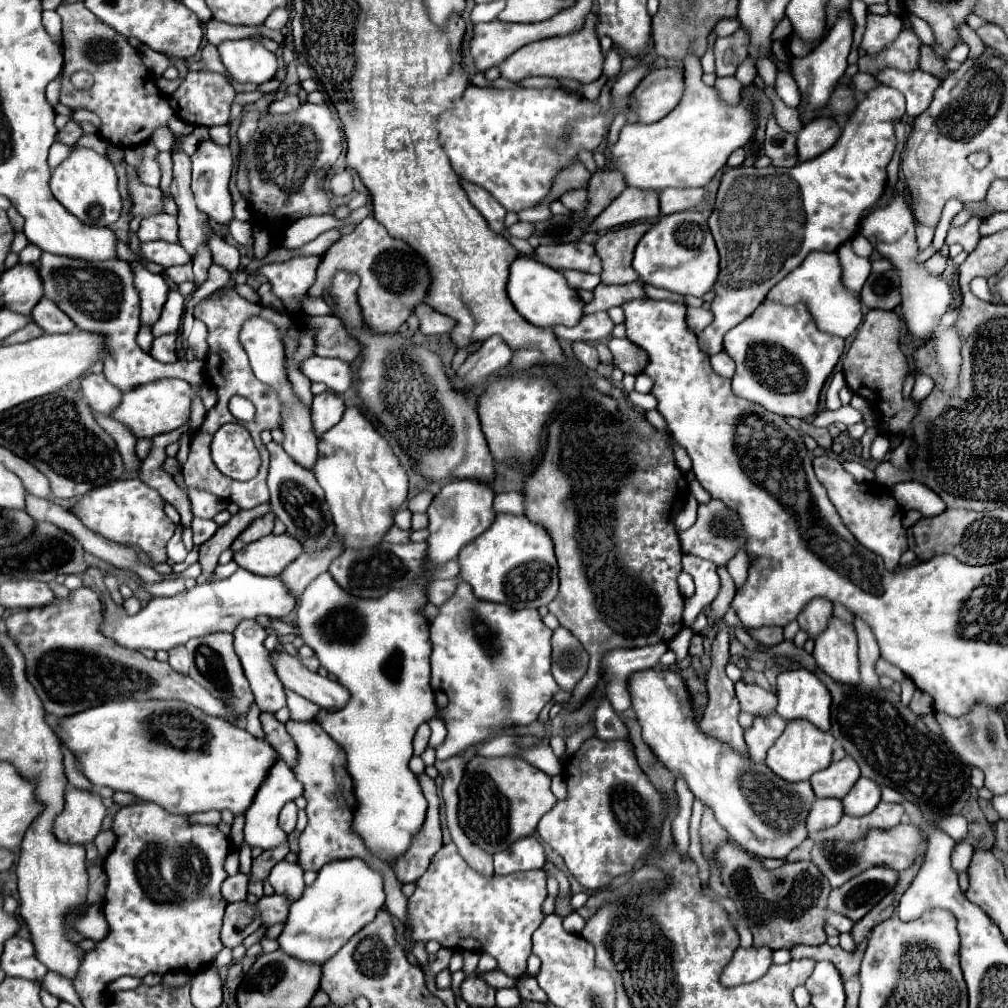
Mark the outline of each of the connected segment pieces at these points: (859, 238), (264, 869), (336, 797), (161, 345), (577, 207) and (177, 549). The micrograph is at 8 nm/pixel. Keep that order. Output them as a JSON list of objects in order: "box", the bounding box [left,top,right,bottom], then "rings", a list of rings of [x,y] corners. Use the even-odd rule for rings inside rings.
[{"box":[852,235,872,257],"rings":[[[856,235],[854,239],[852,239],[852,249],[854,249],[854,253],[856,255],[860,255],[860,257],[870,257],[870,253],[872,253],[872,245],[870,245],[870,241],[864,237],[864,235]]]},{"box":[250,847,288,883],"rings":[[[276,847],[274,851],[264,851],[260,857],[256,857],[254,863],[252,863],[250,883],[254,883],[254,881],[264,881],[264,879],[270,875],[274,863],[282,861],[286,855],[288,855],[288,847]]]},{"box":[286,721,406,923],"rings":[[[288,721],[286,729],[296,741],[298,747],[298,767],[294,769],[296,777],[304,783],[304,799],[308,801],[306,813],[308,813],[308,825],[304,833],[300,835],[300,855],[298,855],[298,865],[304,871],[320,871],[326,863],[334,859],[350,859],[350,857],[362,857],[368,859],[368,863],[382,871],[386,879],[386,909],[396,915],[400,921],[406,923],[406,897],[402,895],[402,883],[394,877],[390,867],[376,859],[374,855],[368,853],[366,845],[358,835],[352,833],[352,807],[356,805],[354,791],[352,791],[352,779],[346,773],[346,753],[344,749],[320,727],[320,723],[298,723],[298,721]]]},{"box":[150,331,178,363],"rings":[[[178,331],[156,337],[150,355],[162,363],[174,363],[176,361],[176,339],[178,339]]]},{"box":[560,189,588,211],"rings":[[[582,189],[568,191],[560,201],[562,201],[568,209],[572,209],[572,211],[584,211],[586,205],[588,205],[588,193],[582,191]]]},{"box":[168,523,188,563],"rings":[[[180,523],[180,525],[176,527],[172,539],[168,541],[168,559],[170,559],[170,561],[176,561],[176,563],[184,561],[186,555],[188,555],[186,547],[182,545],[182,531],[184,531],[184,525]]]}]

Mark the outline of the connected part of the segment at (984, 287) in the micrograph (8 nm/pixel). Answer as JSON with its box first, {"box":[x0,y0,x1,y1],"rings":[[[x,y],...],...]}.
{"box":[970,277,992,301],"rings":[[[976,277],[976,279],[970,283],[970,289],[972,289],[972,293],[974,293],[978,299],[992,301],[992,291],[990,291],[990,287],[988,287],[988,283],[986,283],[984,277]]]}

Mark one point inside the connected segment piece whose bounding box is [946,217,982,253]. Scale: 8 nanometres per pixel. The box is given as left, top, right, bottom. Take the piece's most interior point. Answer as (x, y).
(967, 235)

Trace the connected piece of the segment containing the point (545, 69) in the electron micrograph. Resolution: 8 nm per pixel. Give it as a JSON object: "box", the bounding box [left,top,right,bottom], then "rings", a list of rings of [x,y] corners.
{"box":[500,13,604,83],"rings":[[[596,13],[586,15],[586,23],[582,25],[582,29],[568,33],[568,35],[556,35],[556,37],[548,37],[542,41],[534,41],[522,49],[518,49],[514,55],[510,55],[510,59],[506,59],[506,63],[500,65],[502,77],[508,81],[522,81],[526,77],[568,77],[568,79],[576,79],[580,83],[592,83],[602,75],[602,67],[604,67],[604,53],[596,35]]]}

